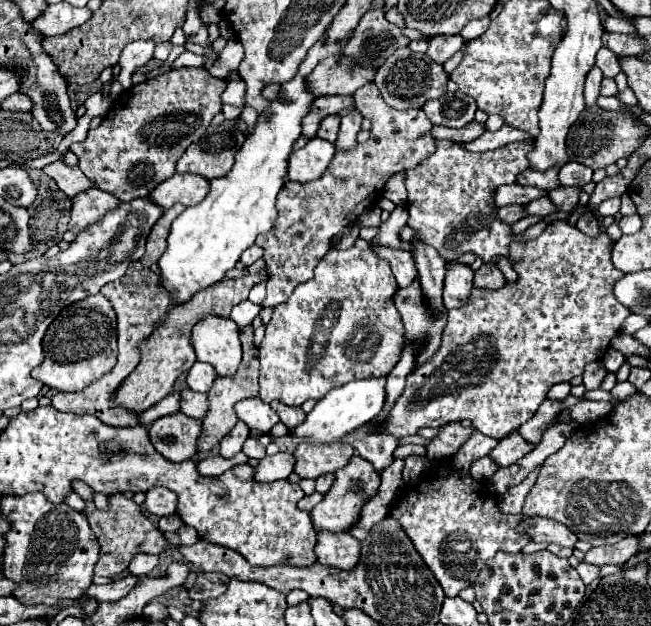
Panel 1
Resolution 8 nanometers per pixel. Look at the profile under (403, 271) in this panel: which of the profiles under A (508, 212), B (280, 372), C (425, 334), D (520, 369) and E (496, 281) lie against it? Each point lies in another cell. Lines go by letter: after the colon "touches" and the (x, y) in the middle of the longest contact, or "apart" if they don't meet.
A: apart
B: touches (389, 265)
C: touches (408, 285)
D: apart
E: apart

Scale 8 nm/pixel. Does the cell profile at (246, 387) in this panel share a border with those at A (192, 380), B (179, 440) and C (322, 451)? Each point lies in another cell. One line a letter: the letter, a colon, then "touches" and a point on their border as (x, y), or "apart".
A: touches (211, 385)
B: touches (198, 435)
C: apart

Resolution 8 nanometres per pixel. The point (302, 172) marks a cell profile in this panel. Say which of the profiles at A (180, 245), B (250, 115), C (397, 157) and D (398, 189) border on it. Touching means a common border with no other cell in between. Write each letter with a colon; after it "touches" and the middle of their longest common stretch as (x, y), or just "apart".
A: touches (287, 164)
B: apart
C: touches (317, 178)
D: apart

